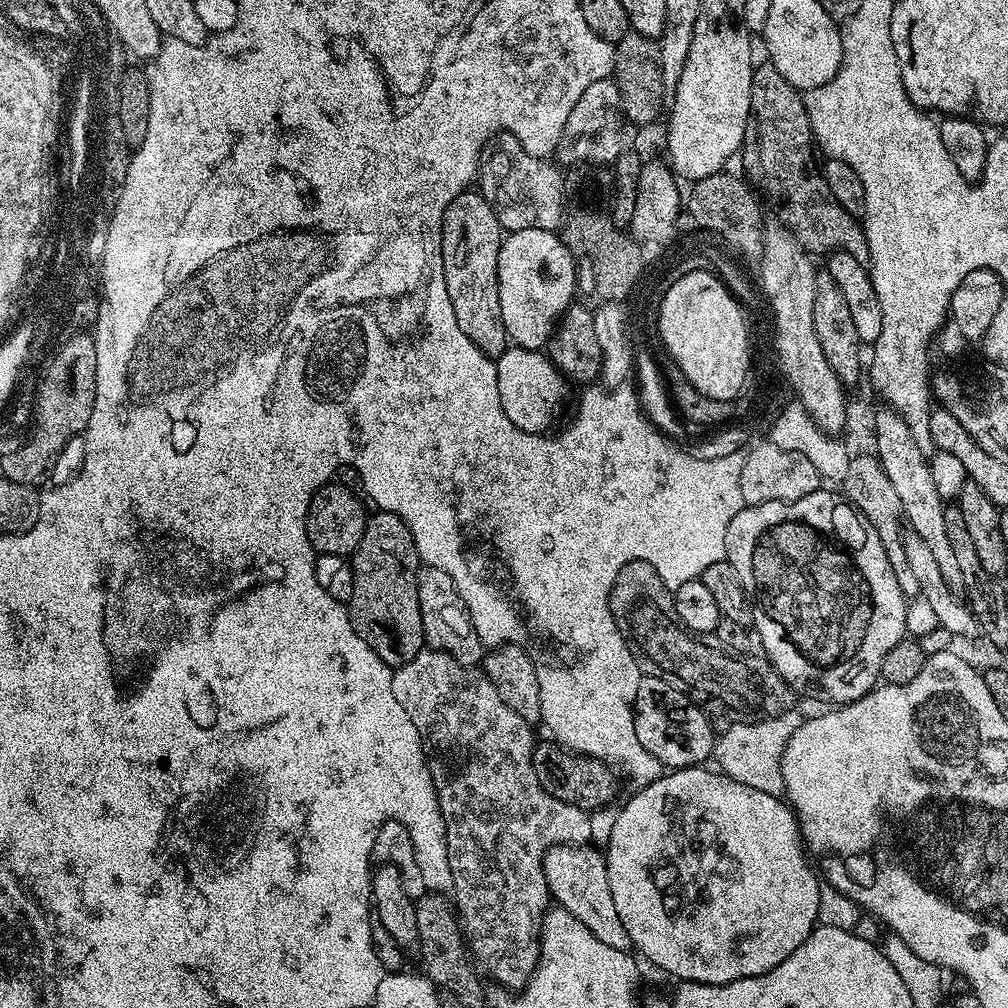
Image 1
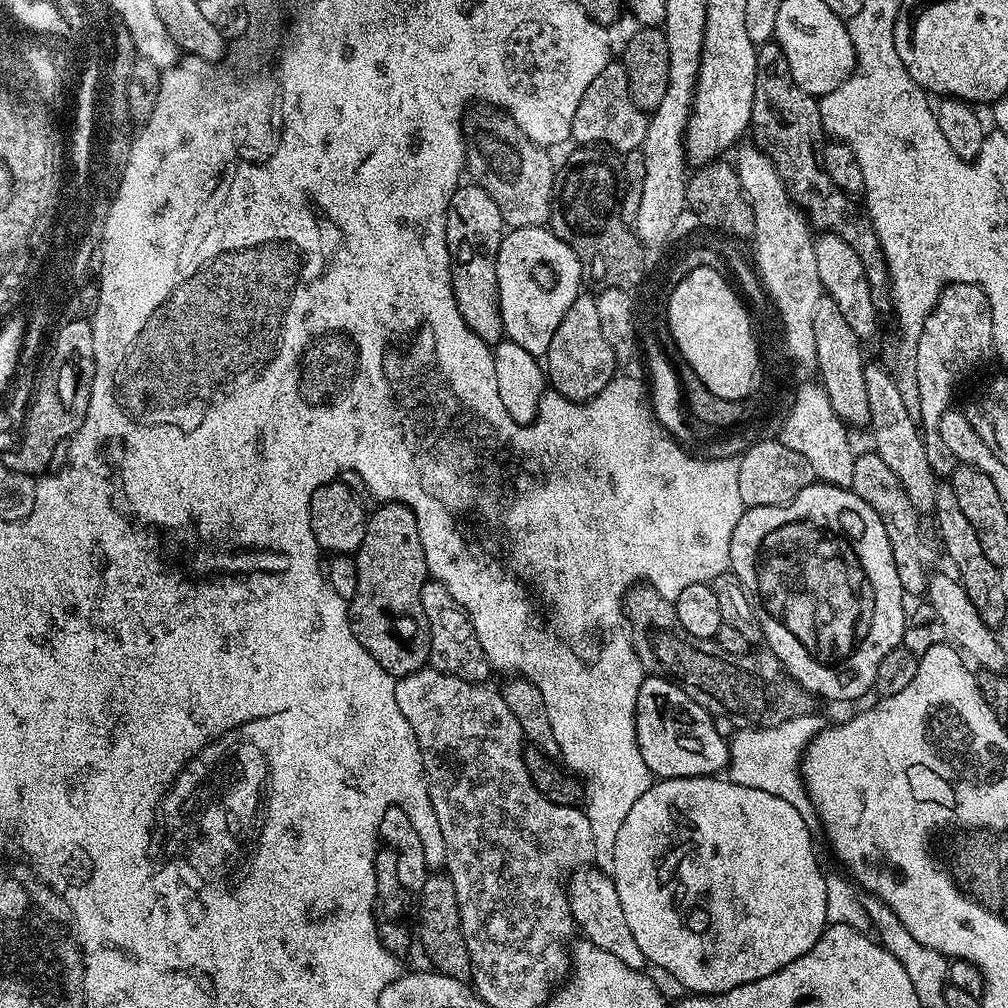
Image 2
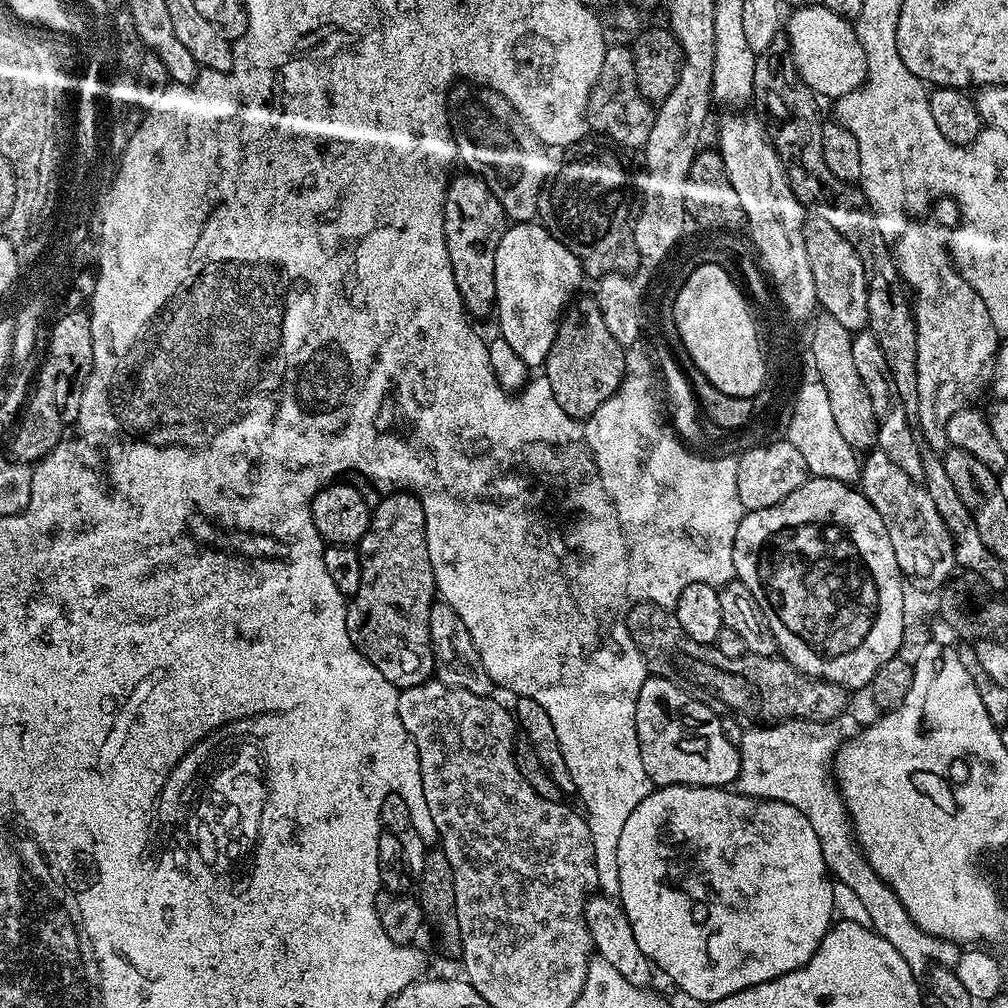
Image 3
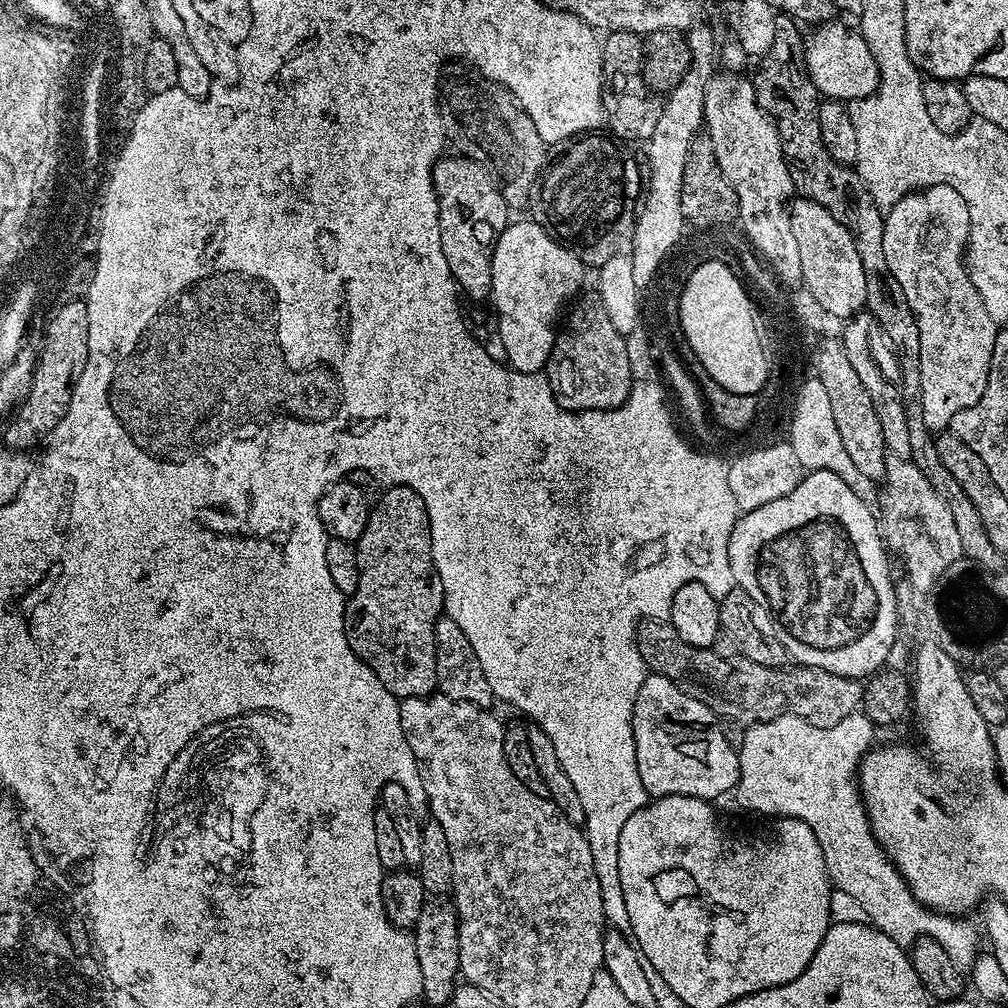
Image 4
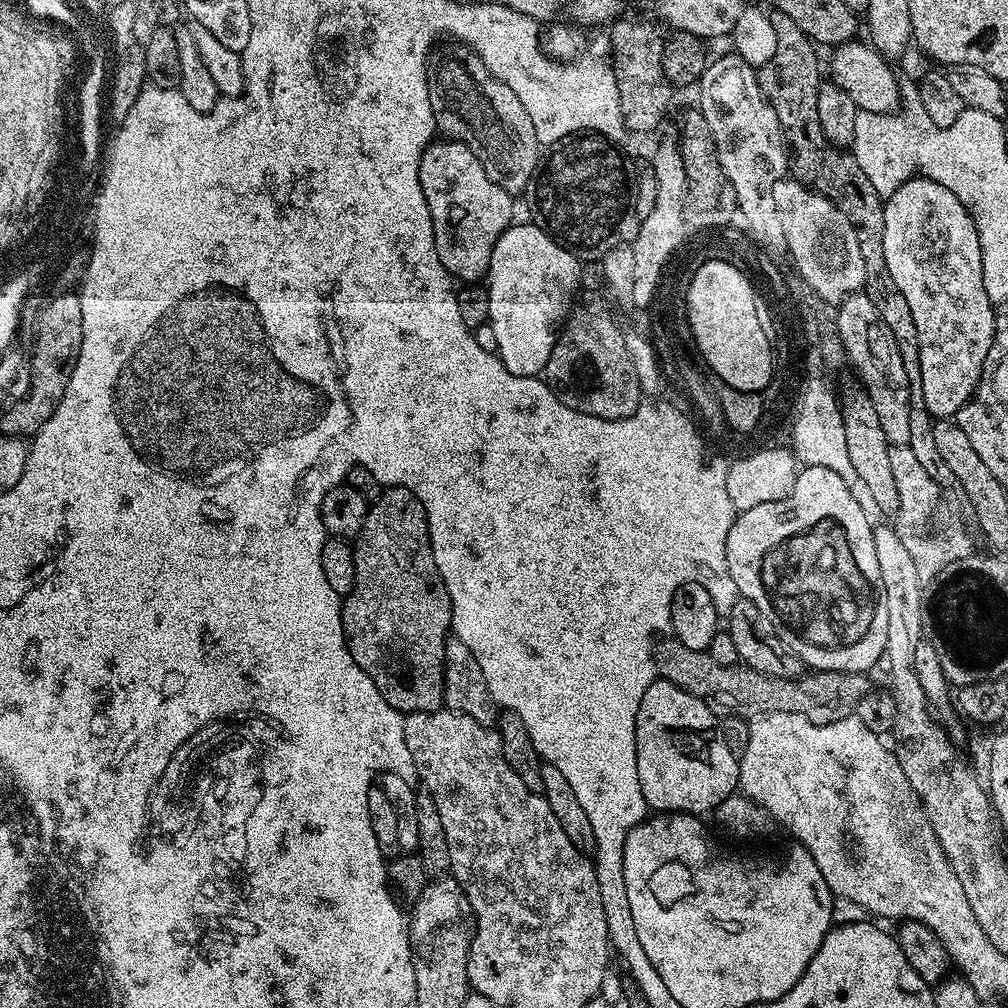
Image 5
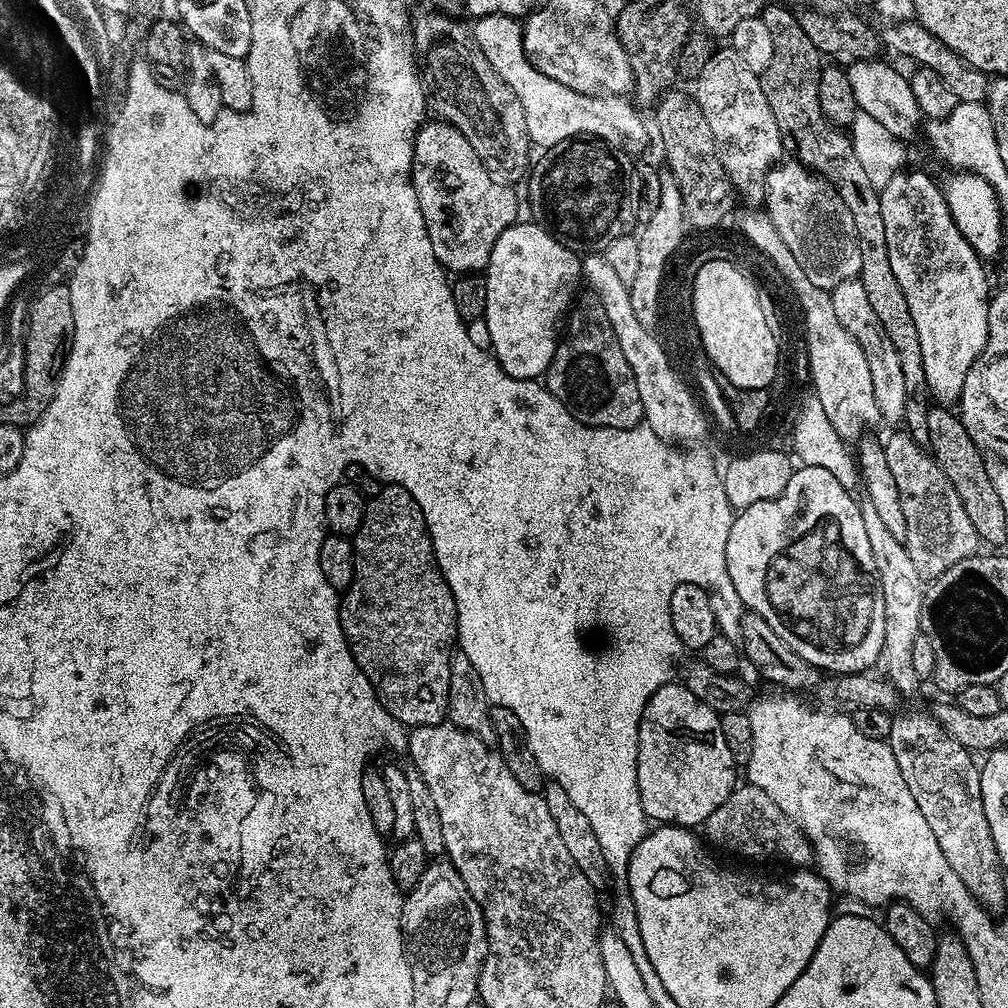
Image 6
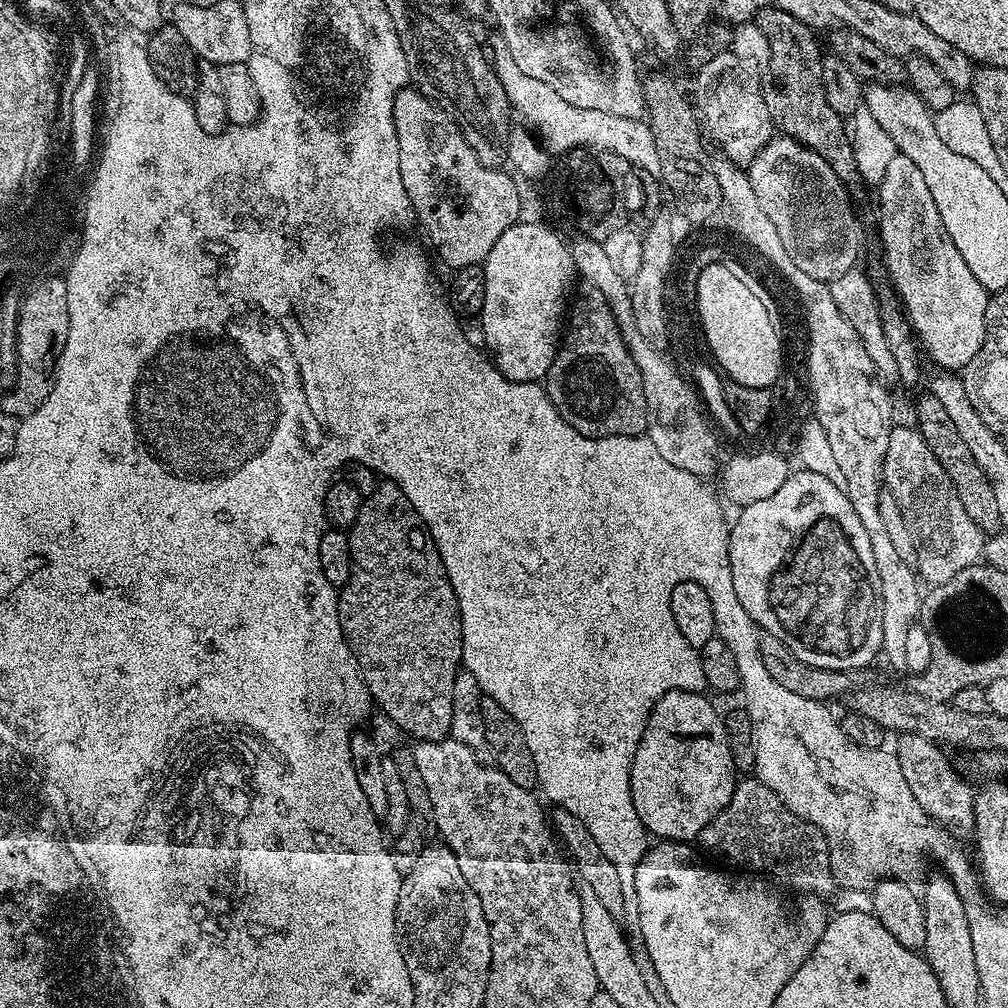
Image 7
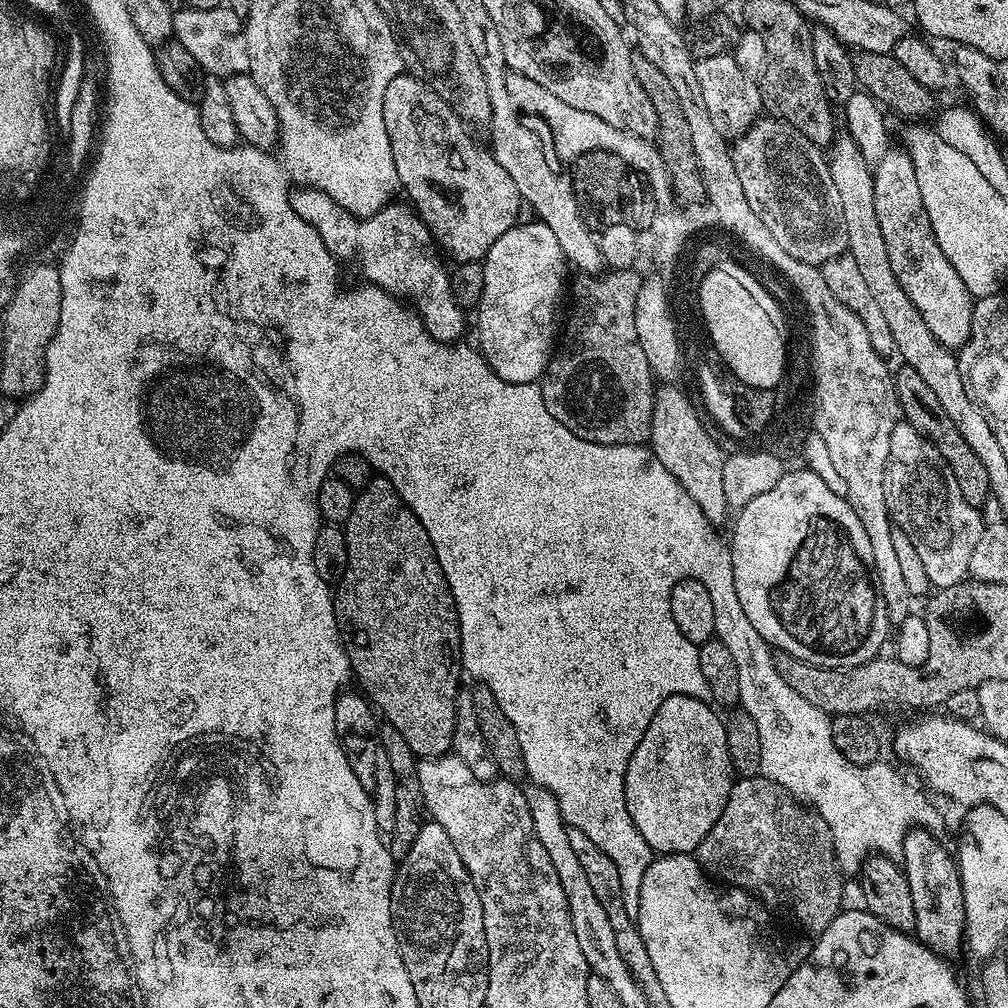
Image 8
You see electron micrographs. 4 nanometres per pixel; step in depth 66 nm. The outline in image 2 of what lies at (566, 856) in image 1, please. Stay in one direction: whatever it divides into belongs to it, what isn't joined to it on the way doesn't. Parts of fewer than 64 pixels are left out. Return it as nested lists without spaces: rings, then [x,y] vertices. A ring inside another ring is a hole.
[[[596,866],[577,868],[567,877],[566,891],[575,927],[584,931],[581,932],[583,939],[614,954],[614,958],[626,962],[626,966],[639,969],[645,967],[644,955],[642,950],[638,950],[638,942],[634,942],[634,934],[630,934],[630,925],[626,923],[622,902],[618,902],[618,890],[611,875],[605,874]]]

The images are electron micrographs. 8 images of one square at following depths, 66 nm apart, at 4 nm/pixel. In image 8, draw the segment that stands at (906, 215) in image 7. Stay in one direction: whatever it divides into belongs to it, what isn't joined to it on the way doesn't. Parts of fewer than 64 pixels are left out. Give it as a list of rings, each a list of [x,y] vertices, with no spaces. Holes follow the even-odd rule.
[[[900,146],[889,147],[874,166],[873,180],[874,210],[877,211],[894,276],[898,278],[902,290],[906,290],[910,302],[918,306],[918,314],[922,314],[930,334],[934,334],[942,346],[959,350],[971,336],[974,297],[970,290],[966,290],[966,282],[958,276],[957,270],[934,238],[908,152]]]

